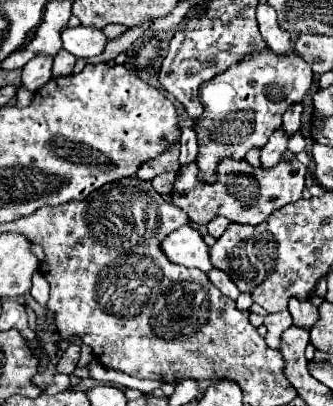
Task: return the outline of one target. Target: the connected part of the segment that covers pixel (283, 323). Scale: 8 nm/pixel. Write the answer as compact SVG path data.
M289 311L269 313L269 315L265 317L265 327L267 327L265 343L267 343L271 349L277 349L277 343L281 343L281 333L291 327L291 315L289 315Z

